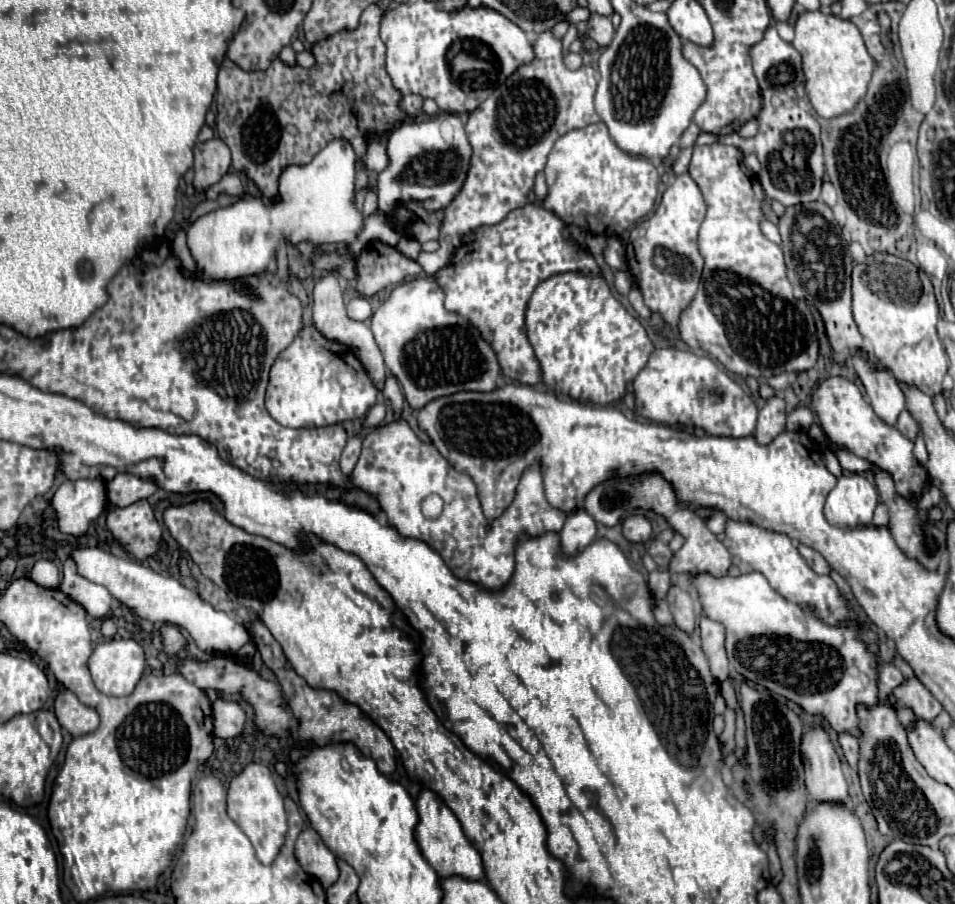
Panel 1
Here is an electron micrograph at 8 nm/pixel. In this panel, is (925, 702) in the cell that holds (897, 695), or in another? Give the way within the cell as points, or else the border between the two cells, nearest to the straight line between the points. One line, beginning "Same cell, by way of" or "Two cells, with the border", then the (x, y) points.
Same cell, by way of (918, 690)

